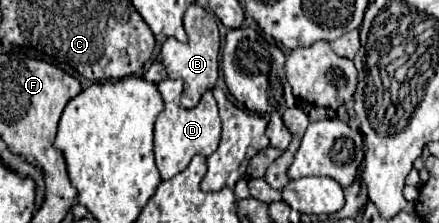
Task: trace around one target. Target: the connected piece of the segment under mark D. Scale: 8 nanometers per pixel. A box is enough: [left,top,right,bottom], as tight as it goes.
[154,79,220,179]

